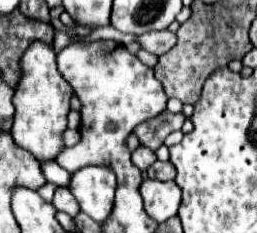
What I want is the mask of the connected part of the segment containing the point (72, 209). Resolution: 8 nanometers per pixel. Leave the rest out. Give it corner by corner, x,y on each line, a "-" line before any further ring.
57,187
57,189
55,189
53,205
55,205
59,211
69,213
71,217
75,217
75,215
79,213
79,203
73,199
73,195
71,195
71,191
69,191
67,187

